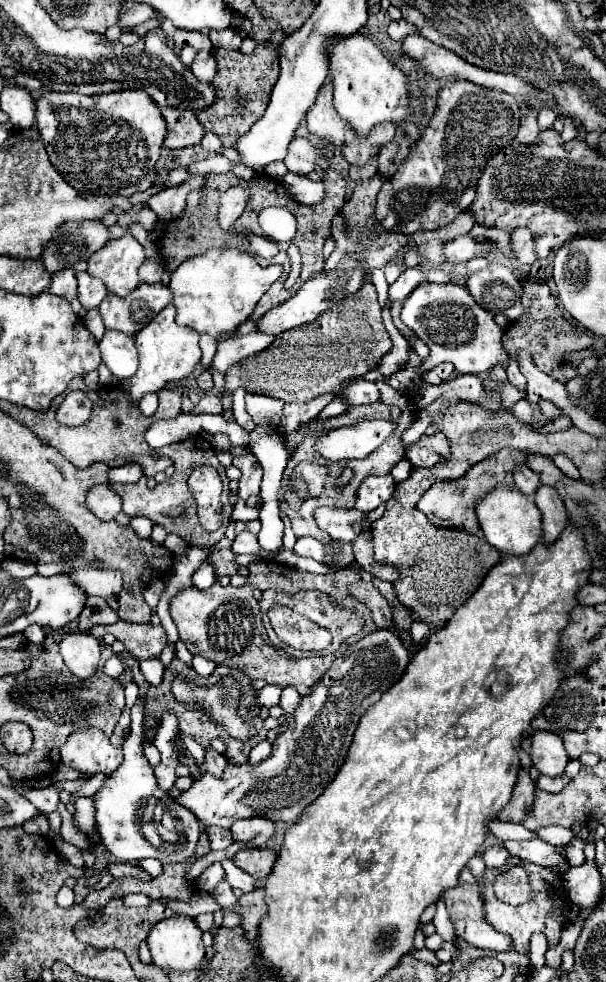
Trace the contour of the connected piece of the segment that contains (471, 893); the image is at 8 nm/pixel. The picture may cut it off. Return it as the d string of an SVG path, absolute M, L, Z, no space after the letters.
M464 868L464 870L460 872L458 884L456 884L454 888L448 888L442 898L444 898L444 902L446 902L450 920L452 920L452 924L454 924L454 934L456 934L456 938L462 938L462 940L466 940L468 944L472 944L472 946L476 946L476 948L488 948L488 950L492 950L492 952L510 952L510 950L514 950L512 936L496 932L496 930L488 924L488 920L484 918L484 908L482 908L484 904L482 904L482 900L480 900L480 896L478 896L478 884L476 884L476 880L474 880L474 876L472 876L472 872L470 872L468 868Z

